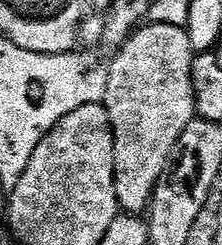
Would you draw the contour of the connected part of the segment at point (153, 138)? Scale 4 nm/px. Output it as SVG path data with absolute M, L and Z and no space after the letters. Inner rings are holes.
M155 22L140 25L114 54L115 59L109 62L107 95L103 97L102 105L107 107L115 133L115 187L119 208L120 211L139 216L150 207L157 180L165 172L177 140L181 140L185 128L197 116L195 85L191 75L196 55L186 29Z

